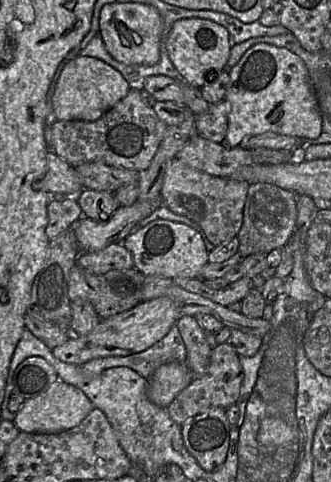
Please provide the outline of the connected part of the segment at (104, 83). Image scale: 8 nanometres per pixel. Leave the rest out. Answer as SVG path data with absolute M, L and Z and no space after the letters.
M78 55L62 69L51 98L52 109L61 121L94 122L125 98L129 84L120 72L92 57Z

